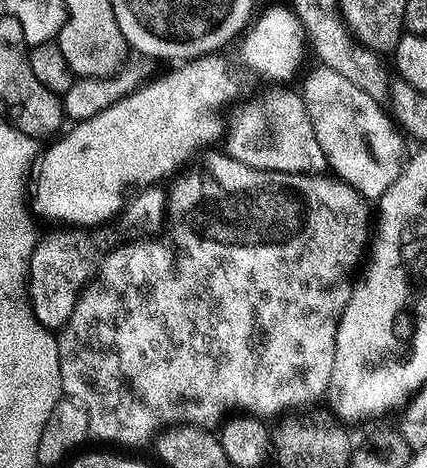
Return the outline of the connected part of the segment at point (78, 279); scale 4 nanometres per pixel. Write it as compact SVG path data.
M84 232L49 233L38 240L29 260L29 302L35 315L48 329L60 331L71 319L71 311L81 297L81 290L93 280L94 266L87 262L93 257L93 245L85 241Z

